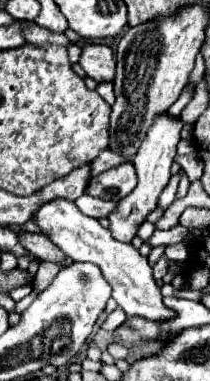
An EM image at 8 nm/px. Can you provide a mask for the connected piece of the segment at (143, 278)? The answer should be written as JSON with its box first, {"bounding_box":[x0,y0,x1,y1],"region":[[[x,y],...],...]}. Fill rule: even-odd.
{"bounding_box":[34,200,176,322],"region":[[[54,200],[50,204],[44,204],[36,214],[34,222],[48,232],[50,240],[62,248],[66,256],[70,256],[76,262],[92,262],[98,264],[104,278],[112,286],[112,298],[122,306],[128,318],[140,316],[150,322],[168,322],[176,318],[176,312],[164,306],[160,286],[156,286],[156,280],[152,276],[152,266],[148,264],[148,258],[142,256],[132,244],[124,244],[112,238],[108,228],[102,228],[96,218],[88,218],[78,210],[74,202],[66,200]]]}

